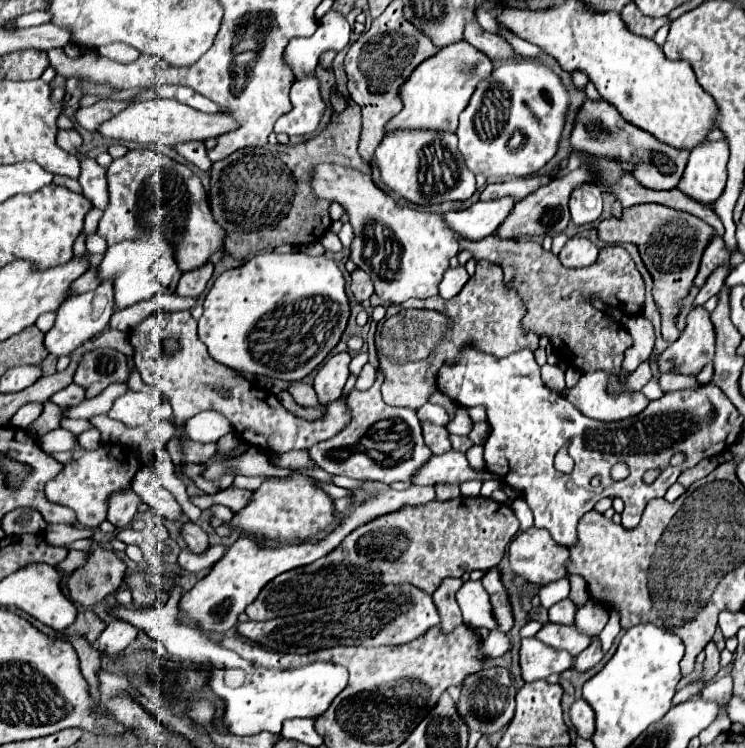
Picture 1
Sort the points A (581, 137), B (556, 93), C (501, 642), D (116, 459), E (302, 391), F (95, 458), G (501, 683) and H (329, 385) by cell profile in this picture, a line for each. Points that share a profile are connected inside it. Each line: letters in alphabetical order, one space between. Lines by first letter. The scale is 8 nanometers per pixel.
A
B
C
D F
E
G
H

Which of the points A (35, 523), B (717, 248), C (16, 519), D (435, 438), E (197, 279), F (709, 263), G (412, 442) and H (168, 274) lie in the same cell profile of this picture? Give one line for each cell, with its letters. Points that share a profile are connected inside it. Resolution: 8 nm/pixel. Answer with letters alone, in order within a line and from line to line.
A C
B F
D
E
G
H

